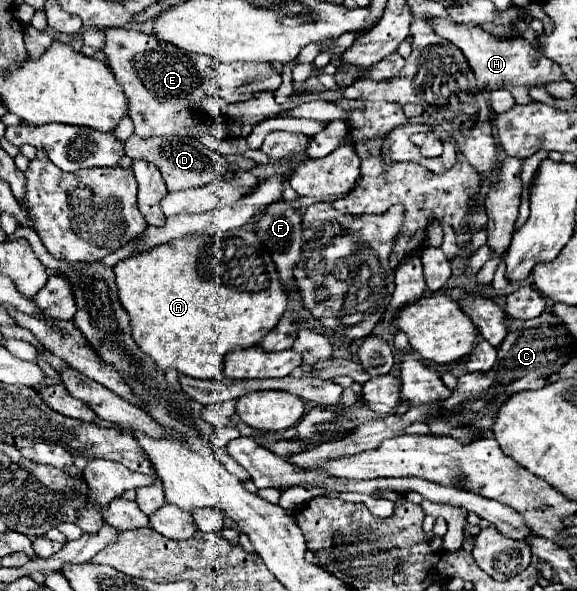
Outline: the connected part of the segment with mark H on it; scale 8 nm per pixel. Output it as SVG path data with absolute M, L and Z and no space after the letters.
M431 17L431 25L437 35L445 37L449 43L453 43L463 51L471 71L475 73L479 89L485 93L491 93L507 85L533 85L537 81L561 79L559 65L543 57L529 41L521 37L491 37L483 29L477 29L477 25L461 25L461 23L453 23L437 17Z

